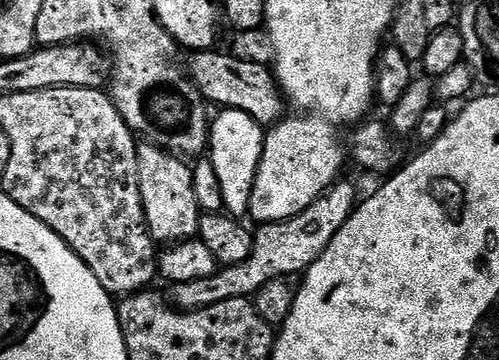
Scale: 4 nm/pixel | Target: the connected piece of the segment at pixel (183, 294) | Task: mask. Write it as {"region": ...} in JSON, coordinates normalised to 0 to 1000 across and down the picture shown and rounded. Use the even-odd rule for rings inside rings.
{"region":[[[689,506],[667,508],[647,547],[631,553],[585,608],[519,622],[505,656],[505,700],[501,714],[493,714],[493,725],[467,742],[441,742],[427,764],[405,769],[399,781],[343,789],[343,839],[371,864],[395,864],[407,853],[437,847],[445,836],[511,825],[525,792],[557,769],[607,767],[617,742],[629,736],[629,725],[637,725],[645,703],[653,703],[653,681],[669,669],[677,636],[693,625],[717,572],[711,514]]]}

